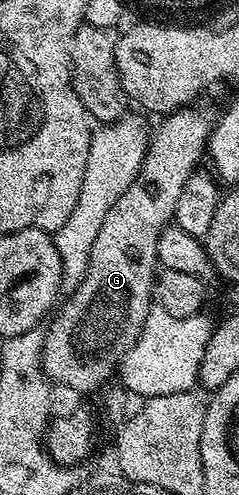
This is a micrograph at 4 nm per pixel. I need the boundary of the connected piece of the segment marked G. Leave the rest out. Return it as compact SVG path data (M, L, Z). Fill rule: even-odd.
M179 110L176 118L167 115L159 128L157 125L150 141L150 149L134 184L128 186L128 190L124 190L120 198L116 198L112 210L108 210L108 218L104 218L104 226L100 226L96 234L96 242L92 242L86 279L73 294L67 295L70 296L67 300L65 297L61 301L57 309L58 321L55 322L54 329L46 332L44 349L44 367L55 385L63 384L66 388L86 392L97 384L108 383L113 376L115 379L122 359L128 354L128 350L132 350L144 330L144 322L155 299L154 285L160 268L158 239L173 221L176 202L180 202L180 194L184 191L184 182L188 182L191 174L201 165L198 163L207 155L210 134L216 123L213 115L205 117L200 112L190 111L194 110Z

